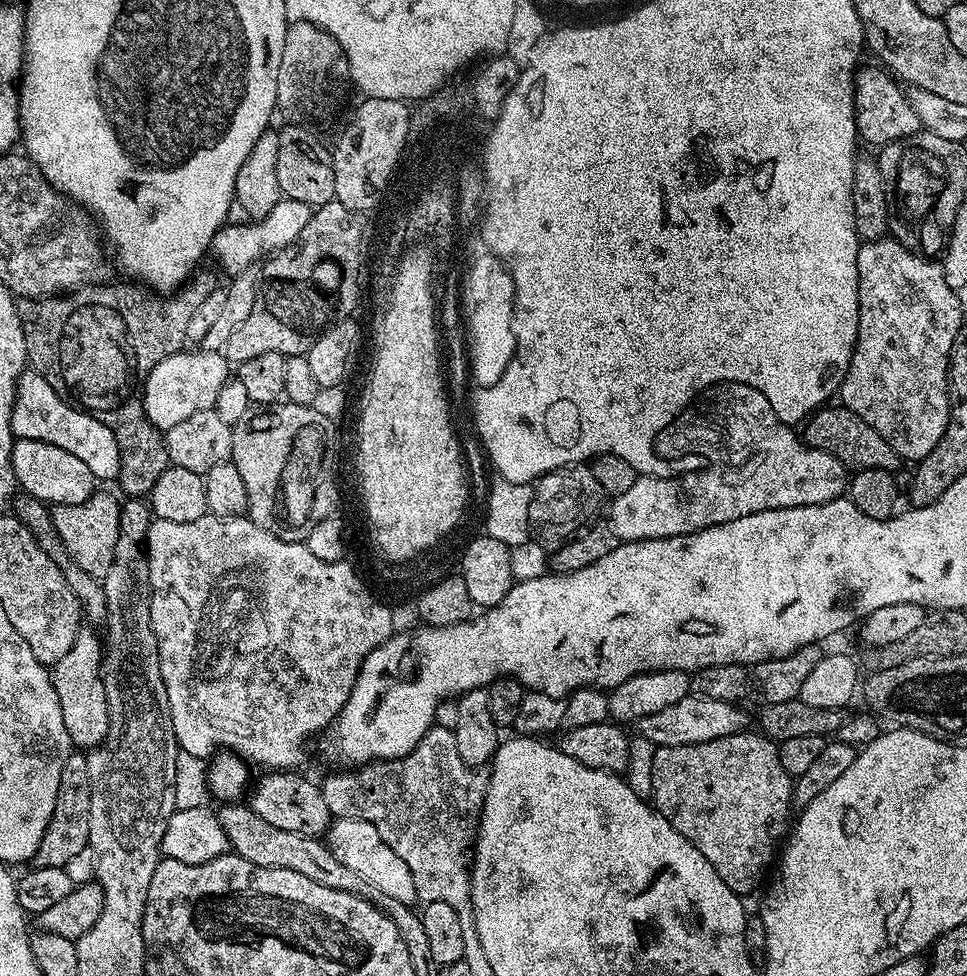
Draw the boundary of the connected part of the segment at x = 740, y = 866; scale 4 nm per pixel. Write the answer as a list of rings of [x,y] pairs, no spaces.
[[[745,730],[738,734],[730,734],[726,738],[718,738],[714,742],[657,748],[654,754],[651,799],[654,801],[656,811],[661,812],[672,823],[674,830],[678,830],[678,834],[682,834],[682,838],[689,840],[700,851],[702,858],[706,858],[706,862],[710,862],[710,866],[714,866],[714,870],[718,870],[718,878],[722,878],[722,882],[726,882],[726,886],[730,886],[730,890],[734,890],[737,894],[754,891],[763,882],[764,875],[768,872],[768,867],[771,864],[773,867],[774,861],[777,859],[778,853],[781,851],[782,845],[790,832],[790,817],[794,812],[792,803],[793,787],[794,778],[782,766],[782,758],[780,757],[777,741],[768,739],[767,736],[756,730]]]

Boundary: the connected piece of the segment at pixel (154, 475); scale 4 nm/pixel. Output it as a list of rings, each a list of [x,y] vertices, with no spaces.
[[[193,271],[190,279],[175,294],[157,298],[143,287],[127,288],[124,284],[101,282],[85,284],[58,296],[17,299],[16,309],[22,322],[26,338],[26,354],[31,371],[42,374],[71,408],[88,412],[98,422],[110,426],[114,438],[118,438],[120,451],[120,475],[118,485],[128,498],[144,498],[151,493],[154,482],[169,468],[168,455],[164,453],[164,436],[144,416],[142,389],[144,380],[162,362],[185,347],[188,335],[186,326],[190,317],[198,310],[199,304],[218,287],[208,272]]]

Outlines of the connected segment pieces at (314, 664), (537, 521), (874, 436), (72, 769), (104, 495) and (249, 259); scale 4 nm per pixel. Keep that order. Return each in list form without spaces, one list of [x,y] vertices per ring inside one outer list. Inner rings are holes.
[[[211,514],[198,518],[198,522],[166,522],[153,519],[148,527],[146,541],[148,553],[148,581],[152,587],[150,598],[150,622],[158,642],[158,658],[162,682],[166,686],[166,698],[170,706],[170,718],[179,749],[208,758],[217,750],[227,750],[244,757],[253,765],[265,764],[268,770],[292,770],[304,760],[304,747],[317,732],[323,733],[336,720],[336,715],[346,706],[356,685],[364,659],[382,642],[393,635],[393,609],[377,599],[373,589],[364,585],[365,577],[355,572],[348,562],[322,562],[322,558],[310,554],[307,543],[299,540],[283,540],[249,520],[247,515],[222,518]]]
[[[587,463],[568,464],[565,468],[548,472],[535,481],[532,489],[532,501],[529,506],[531,531],[537,541],[563,542],[589,527],[593,523],[592,515],[605,500],[602,486],[598,486],[598,478],[594,478]]]
[[[824,406],[812,413],[803,425],[802,439],[810,448],[826,450],[834,458],[838,458],[849,469],[859,470],[861,468],[877,468],[895,473],[902,467],[899,454],[874,430],[874,426],[869,426],[867,422],[862,422],[854,410],[843,406]]]
[[[76,750],[70,758],[66,758],[66,766],[62,766],[62,778],[58,778],[58,798],[54,798],[54,814],[50,814],[46,834],[36,851],[35,867],[65,869],[70,858],[77,857],[88,847],[89,838],[90,770],[87,755]]]
[[[97,490],[92,493],[90,498],[86,498],[86,502],[53,504],[50,508],[52,525],[58,534],[58,538],[62,538],[62,546],[66,546],[70,558],[74,562],[78,562],[78,566],[82,566],[82,570],[86,570],[98,581],[103,581],[114,562],[114,550],[118,546],[118,534],[120,533],[120,505],[121,501],[119,499],[115,500],[110,493]]]
[[[288,197],[282,198],[264,219],[226,224],[220,228],[215,238],[212,239],[210,254],[226,271],[230,272],[229,274],[247,273],[249,271],[247,268],[251,264],[256,262],[258,264],[264,257],[288,248],[295,242],[298,234],[302,232],[312,217],[313,211],[313,207],[308,203],[297,202]]]

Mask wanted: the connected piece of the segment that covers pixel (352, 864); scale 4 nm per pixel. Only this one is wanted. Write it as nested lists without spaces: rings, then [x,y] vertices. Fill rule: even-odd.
[[[354,818],[333,819],[328,825],[326,843],[330,854],[334,854],[347,869],[354,870],[359,877],[364,878],[370,886],[376,887],[395,901],[411,906],[417,903],[414,874],[410,874],[410,866],[406,866],[406,862],[402,862],[402,858],[398,858],[398,854],[394,854],[386,842],[382,842],[382,834],[378,834],[370,822]]]

